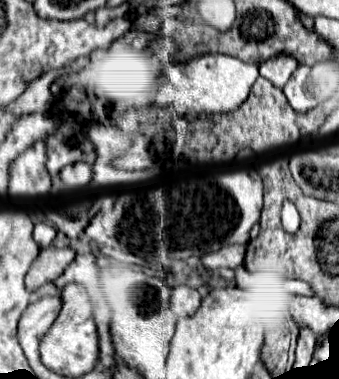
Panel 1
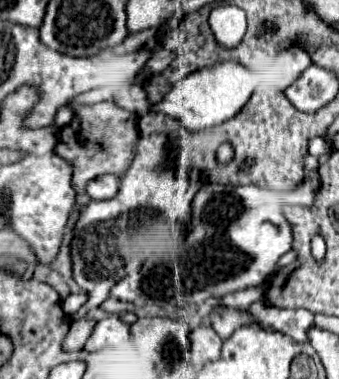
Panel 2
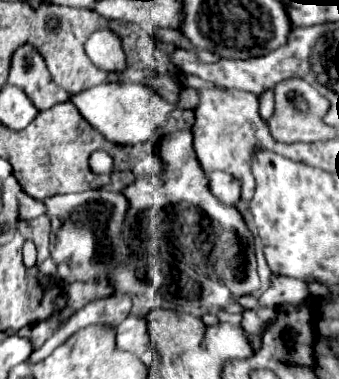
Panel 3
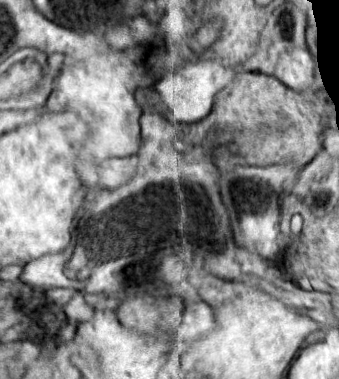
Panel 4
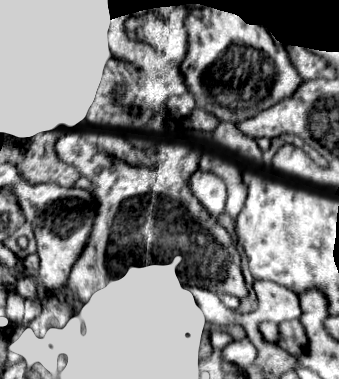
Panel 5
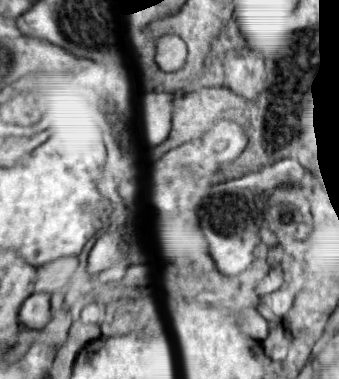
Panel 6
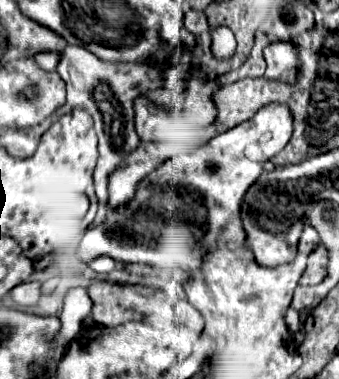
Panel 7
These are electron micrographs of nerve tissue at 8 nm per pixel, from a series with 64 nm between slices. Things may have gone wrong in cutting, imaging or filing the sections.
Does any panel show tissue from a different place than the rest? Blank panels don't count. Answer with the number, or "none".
none

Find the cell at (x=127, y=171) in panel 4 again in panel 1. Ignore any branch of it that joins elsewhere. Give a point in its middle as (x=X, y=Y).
(x=80, y=175)

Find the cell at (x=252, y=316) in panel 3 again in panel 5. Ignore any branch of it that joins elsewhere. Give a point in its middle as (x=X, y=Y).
(x=243, y=354)

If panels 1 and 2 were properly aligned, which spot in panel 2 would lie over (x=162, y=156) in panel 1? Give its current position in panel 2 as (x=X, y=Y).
(x=169, y=160)

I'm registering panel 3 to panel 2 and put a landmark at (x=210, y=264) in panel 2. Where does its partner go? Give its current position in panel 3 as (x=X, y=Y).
(x=117, y=260)

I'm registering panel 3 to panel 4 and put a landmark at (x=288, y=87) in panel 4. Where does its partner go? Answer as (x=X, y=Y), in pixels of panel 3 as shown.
(x=32, y=120)

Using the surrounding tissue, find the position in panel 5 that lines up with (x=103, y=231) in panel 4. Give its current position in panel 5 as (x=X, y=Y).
(x=216, y=259)

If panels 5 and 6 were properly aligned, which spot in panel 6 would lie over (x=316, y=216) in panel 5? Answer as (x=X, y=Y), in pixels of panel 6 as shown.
(x=14, y=196)

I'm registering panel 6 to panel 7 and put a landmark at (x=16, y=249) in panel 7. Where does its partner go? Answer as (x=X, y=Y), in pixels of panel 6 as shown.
(x=20, y=258)

